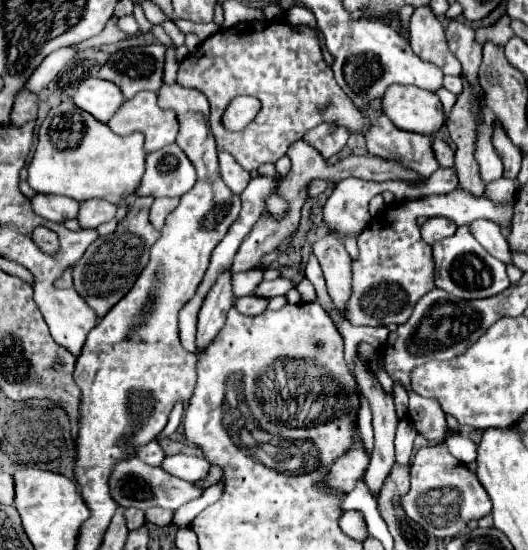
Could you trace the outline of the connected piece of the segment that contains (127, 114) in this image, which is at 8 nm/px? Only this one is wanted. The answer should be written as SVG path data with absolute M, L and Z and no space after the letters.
M138 92L134 98L124 100L118 112L108 120L108 126L118 136L142 132L146 138L146 152L174 144L178 134L178 120L174 112L162 110L154 92Z

